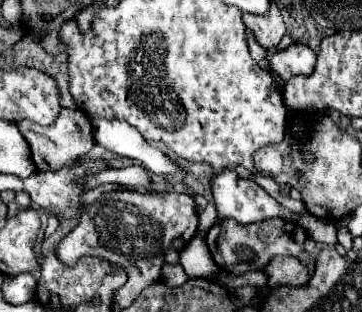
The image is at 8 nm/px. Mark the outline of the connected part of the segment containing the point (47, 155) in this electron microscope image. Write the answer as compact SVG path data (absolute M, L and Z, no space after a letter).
M79 107L61 111L59 119L53 125L47 125L47 127L41 127L33 121L19 121L17 127L19 127L21 135L27 139L29 147L31 147L31 153L33 153L33 159L35 159L35 155L39 155L39 159L43 159L45 167L51 169L51 171L59 171L61 167L69 165L79 155L85 155L95 145L95 137L93 137L93 131L91 131L91 121Z

